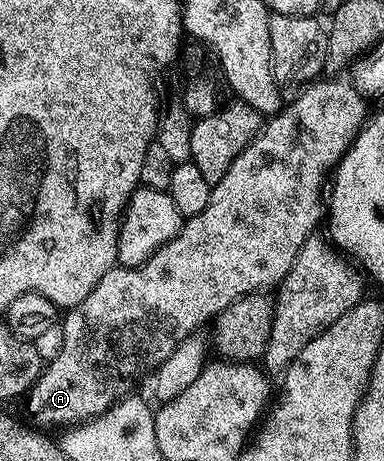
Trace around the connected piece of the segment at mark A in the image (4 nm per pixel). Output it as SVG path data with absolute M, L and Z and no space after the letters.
M342 76L326 77L315 80L309 86L297 91L291 97L294 99L291 102L289 99L282 109L263 125L262 129L258 131L258 135L248 144L248 148L244 148L244 152L240 152L240 156L236 156L236 160L232 160L232 168L228 168L228 172L224 172L224 180L211 185L208 208L204 212L185 219L182 230L178 235L164 243L144 264L139 266L115 265L113 270L104 272L100 284L96 284L96 288L92 288L92 292L88 292L88 296L84 296L84 300L80 305L65 311L60 322L60 330L62 326L62 343L58 346L58 355L51 362L49 359L45 363L42 374L34 381L34 385L30 387L24 398L26 410L30 413L31 420L35 422L33 423L35 427L66 426L62 428L75 428L85 422L93 422L101 418L111 406L135 393L134 382L140 381L145 374L146 377L153 375L158 366L164 364L164 360L168 360L168 356L172 356L172 352L176 352L176 348L183 340L195 337L199 333L198 329L205 322L206 325L213 323L214 319L218 317L218 313L221 310L227 310L237 298L242 298L246 294L269 291L269 286L270 289L277 287L283 276L292 268L300 248L317 231L314 229L317 228L318 221L321 218L323 221L324 187L327 185L328 175L338 165L339 159L346 154L347 148L354 142L355 135L362 129L368 118L368 113L366 114L367 99L357 92L350 80L345 77L342 79Z

